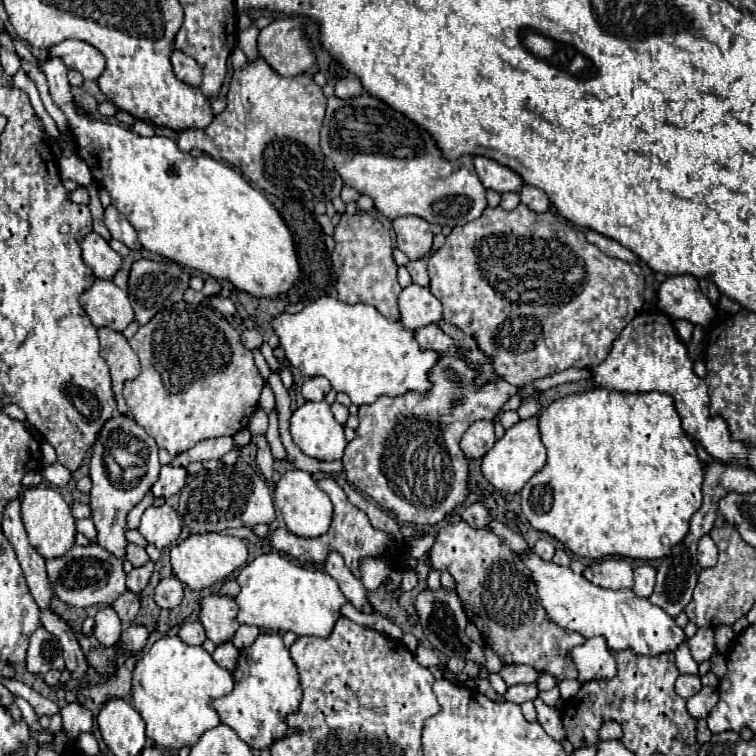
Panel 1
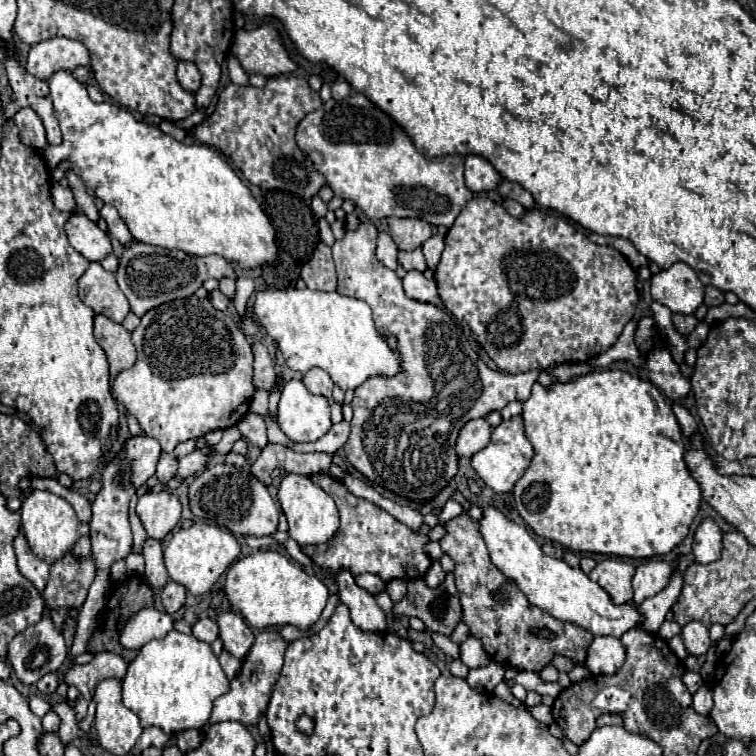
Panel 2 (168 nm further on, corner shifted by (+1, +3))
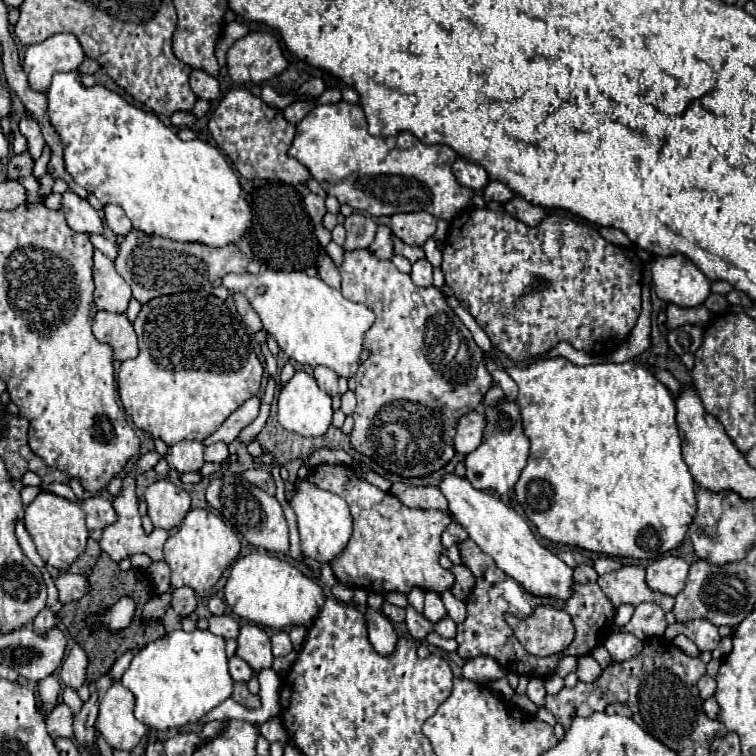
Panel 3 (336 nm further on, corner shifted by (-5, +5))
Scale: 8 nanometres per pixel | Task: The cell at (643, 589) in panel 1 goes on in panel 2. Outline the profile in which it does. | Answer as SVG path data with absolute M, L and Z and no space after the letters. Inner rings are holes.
M647 561L637 567L633 577L633 605L639 607L647 597L663 591L673 575L673 567L667 561Z

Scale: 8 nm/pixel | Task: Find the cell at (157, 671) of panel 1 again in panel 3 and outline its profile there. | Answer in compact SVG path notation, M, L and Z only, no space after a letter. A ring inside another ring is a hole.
M171 631L135 653L121 683L135 697L135 717L151 729L167 731L195 723L231 697L233 679L227 669L225 639L209 631Z

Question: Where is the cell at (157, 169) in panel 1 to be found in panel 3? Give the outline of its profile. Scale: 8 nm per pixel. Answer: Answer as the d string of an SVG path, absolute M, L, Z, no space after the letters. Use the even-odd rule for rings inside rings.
M79 71L55 73L47 97L49 119L65 145L65 167L73 181L87 189L87 193L95 195L103 205L119 205L135 229L147 235L159 235L181 243L203 243L209 247L225 247L247 237L253 223L251 203L241 197L241 183L225 155L215 145L201 139L181 141L155 113L127 103L121 95L103 85L85 87Z

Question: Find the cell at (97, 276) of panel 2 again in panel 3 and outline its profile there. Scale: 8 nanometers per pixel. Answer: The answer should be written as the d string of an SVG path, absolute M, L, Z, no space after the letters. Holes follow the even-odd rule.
M95 251L93 263L95 263L93 265L93 279L95 279L93 297L95 297L97 309L105 309L109 313L125 313L131 299L131 287L115 271L113 261L107 259L101 251Z

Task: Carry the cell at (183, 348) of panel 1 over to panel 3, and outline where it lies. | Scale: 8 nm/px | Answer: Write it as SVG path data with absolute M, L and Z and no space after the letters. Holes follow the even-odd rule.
M187 291L151 299L143 305L133 325L141 351L135 359L121 363L117 373L117 389L125 411L141 431L163 439L167 445L183 439L203 441L235 409L259 393L263 365L253 351L245 325L213 293Z

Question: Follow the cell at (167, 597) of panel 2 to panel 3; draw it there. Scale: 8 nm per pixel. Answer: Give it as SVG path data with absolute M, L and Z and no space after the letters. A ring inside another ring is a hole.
M179 587L179 589L173 589L171 591L171 607L175 609L177 615L185 617L189 613L195 611L195 591L191 587Z

